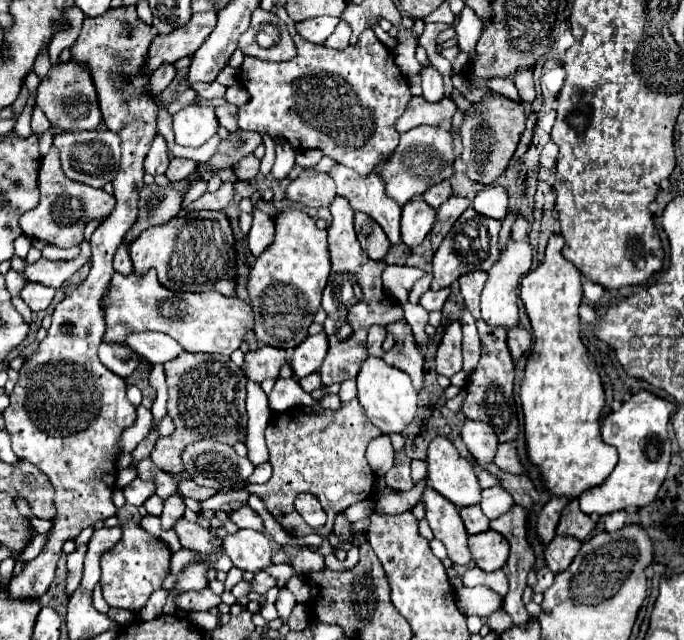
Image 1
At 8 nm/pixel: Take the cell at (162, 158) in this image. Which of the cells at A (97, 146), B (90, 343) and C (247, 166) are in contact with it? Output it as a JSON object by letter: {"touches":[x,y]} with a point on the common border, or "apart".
{"A":"apart","B":{"touches":[147,152]},"C":"apart"}

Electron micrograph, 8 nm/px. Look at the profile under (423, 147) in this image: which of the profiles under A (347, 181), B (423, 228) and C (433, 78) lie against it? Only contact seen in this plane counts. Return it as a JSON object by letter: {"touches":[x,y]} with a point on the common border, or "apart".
{"A":{"touches":[386,191]},"B":{"touches":[410,199]},"C":"apart"}

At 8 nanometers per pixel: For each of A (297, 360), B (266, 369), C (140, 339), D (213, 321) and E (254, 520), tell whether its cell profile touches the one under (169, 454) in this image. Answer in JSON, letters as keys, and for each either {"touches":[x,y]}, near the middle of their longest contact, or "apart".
{"A":"apart","B":{"touches":[243,373]},"C":{"touches":[173,358]},"D":{"touches":[206,352]},"E":"apart"}

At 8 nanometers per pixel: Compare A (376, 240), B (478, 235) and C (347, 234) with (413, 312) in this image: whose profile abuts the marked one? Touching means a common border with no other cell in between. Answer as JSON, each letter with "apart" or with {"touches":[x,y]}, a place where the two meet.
{"A":"apart","B":"apart","C":{"touches":[403,311]}}

